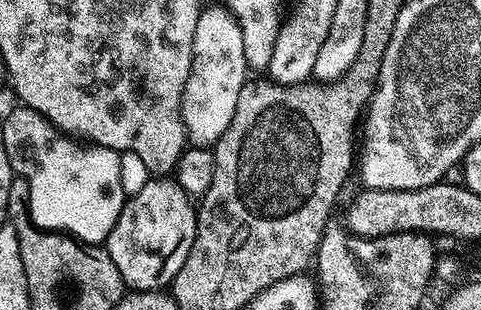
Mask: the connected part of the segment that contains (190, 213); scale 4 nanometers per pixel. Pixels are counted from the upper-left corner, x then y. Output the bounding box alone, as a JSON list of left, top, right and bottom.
[106,179,196,291]

